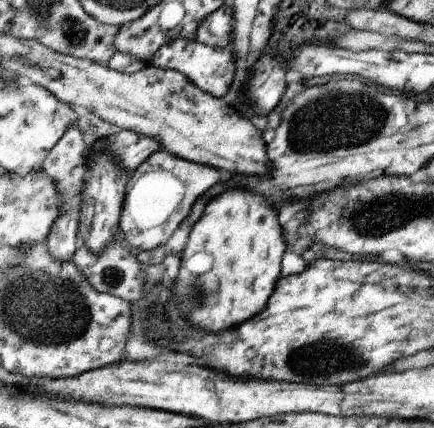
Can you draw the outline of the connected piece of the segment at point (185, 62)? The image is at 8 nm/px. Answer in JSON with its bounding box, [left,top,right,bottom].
[147,39,236,98]

